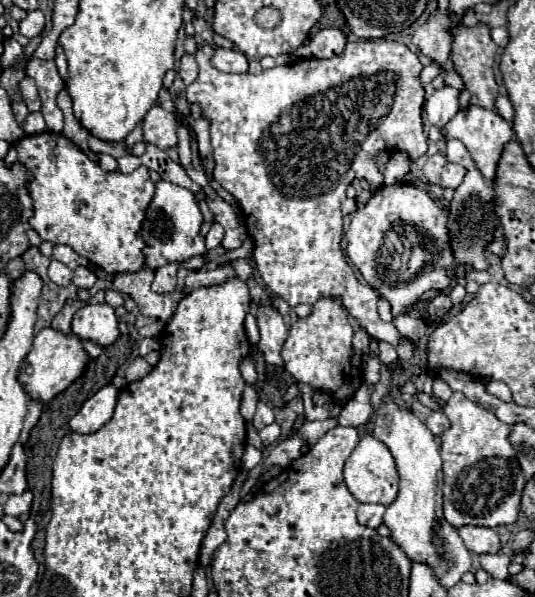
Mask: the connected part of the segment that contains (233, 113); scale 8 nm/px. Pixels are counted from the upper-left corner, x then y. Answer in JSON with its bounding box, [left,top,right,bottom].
[186,40,428,347]

